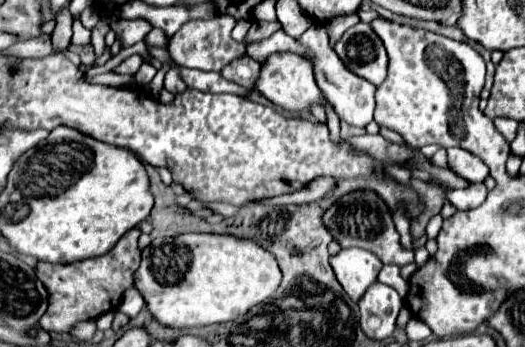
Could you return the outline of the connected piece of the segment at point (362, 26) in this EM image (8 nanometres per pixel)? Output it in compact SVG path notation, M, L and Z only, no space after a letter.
M358 23L350 27L338 39L334 51L352 73L364 77L366 81L380 85L386 79L388 55L380 37L372 31L368 23Z

